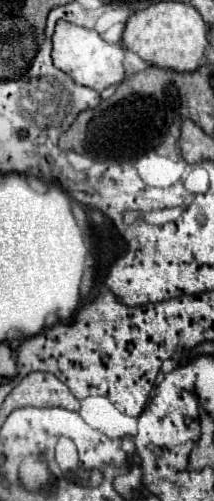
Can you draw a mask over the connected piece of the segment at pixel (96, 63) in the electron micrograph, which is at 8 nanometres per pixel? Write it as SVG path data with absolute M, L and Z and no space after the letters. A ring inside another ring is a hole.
M59 21L53 33L53 63L57 69L65 71L75 83L103 91L109 85L119 85L125 77L123 71L125 51L113 43L107 43L99 37L97 31L79 27L69 21Z

